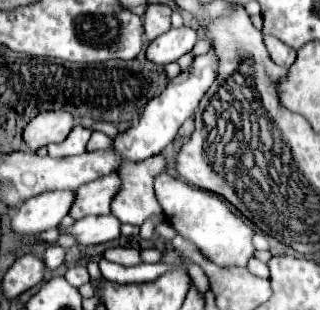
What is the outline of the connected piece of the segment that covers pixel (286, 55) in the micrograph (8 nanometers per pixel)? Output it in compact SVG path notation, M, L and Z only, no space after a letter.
M265 36L265 46L267 46L267 52L269 52L271 60L275 64L279 64L279 66L289 68L297 58L297 52L293 48L289 48L287 44L283 44L283 42L279 42L279 40L271 38L271 36Z

